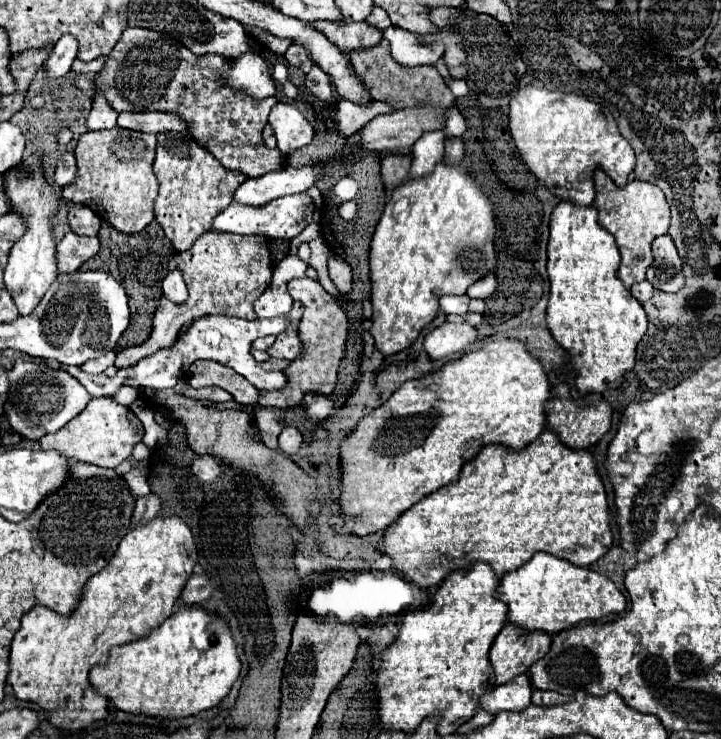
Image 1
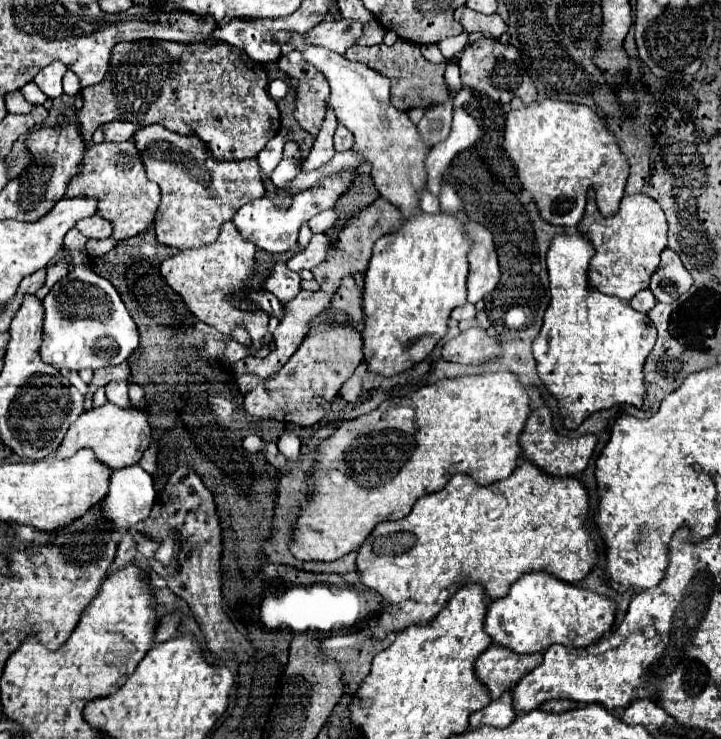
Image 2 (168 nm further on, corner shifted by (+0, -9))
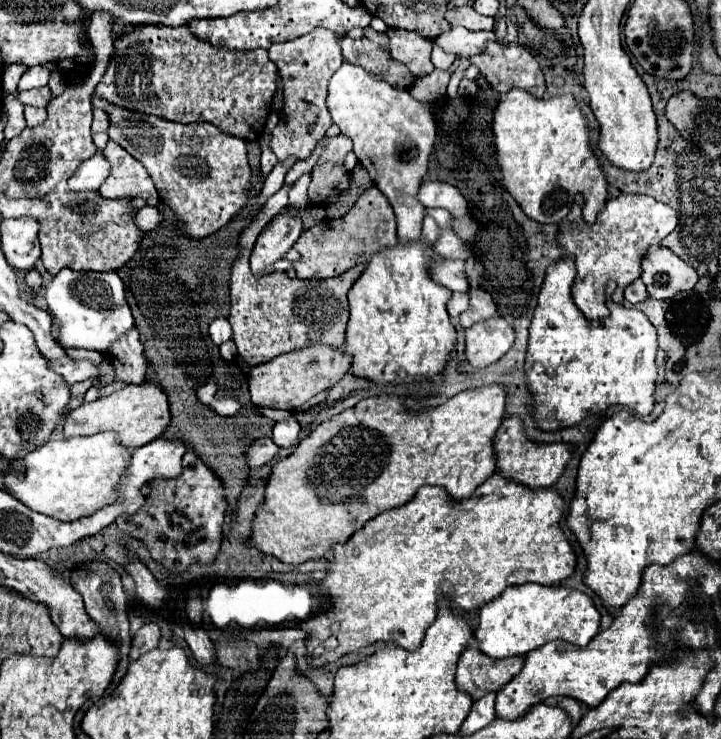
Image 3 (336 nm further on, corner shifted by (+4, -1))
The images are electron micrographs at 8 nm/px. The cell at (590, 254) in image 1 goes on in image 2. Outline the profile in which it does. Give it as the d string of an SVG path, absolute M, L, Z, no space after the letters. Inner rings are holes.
M579 233L557 235L547 253L551 301L543 327L533 341L537 375L559 401L561 417L571 417L575 427L591 413L617 405L643 407L643 365L653 351L657 329L645 313L635 311L617 297L601 295L587 287L587 267L595 249Z

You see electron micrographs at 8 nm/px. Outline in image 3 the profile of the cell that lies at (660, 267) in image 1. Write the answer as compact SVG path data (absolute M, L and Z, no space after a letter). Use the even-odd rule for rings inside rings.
M655 247L643 257L641 279L647 285L649 297L671 299L679 291L693 289L697 283L697 273L671 249Z

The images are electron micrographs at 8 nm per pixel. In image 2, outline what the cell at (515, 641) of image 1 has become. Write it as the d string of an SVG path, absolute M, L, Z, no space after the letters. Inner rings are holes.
M491 645L475 661L477 679L485 683L491 699L501 697L503 691L513 689L529 671L539 667L543 653L517 655L511 649Z

